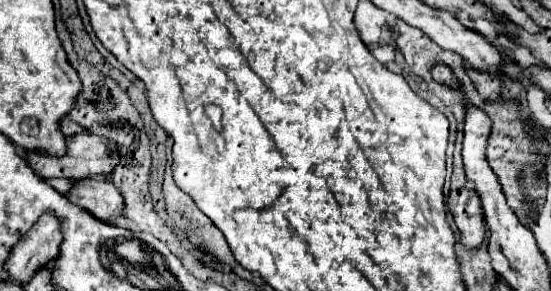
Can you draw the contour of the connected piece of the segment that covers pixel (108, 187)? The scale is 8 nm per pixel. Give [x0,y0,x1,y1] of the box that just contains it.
[70,178,124,224]

